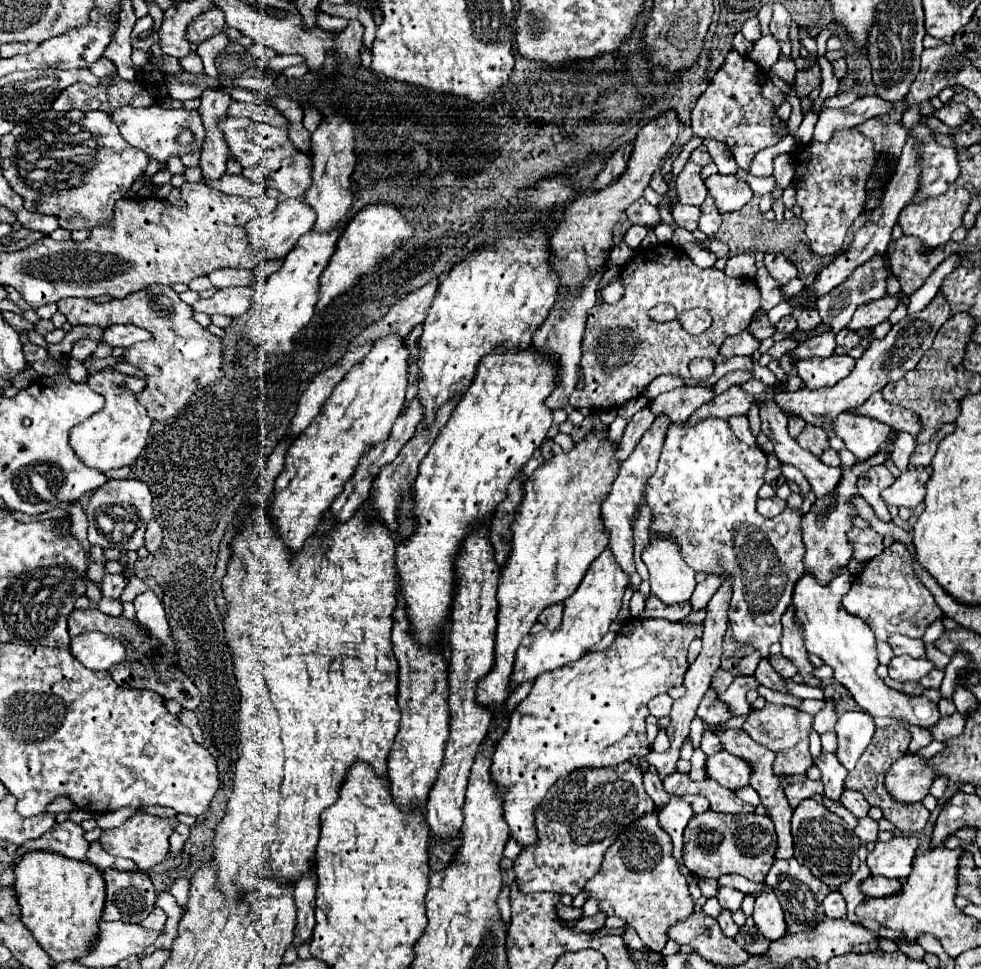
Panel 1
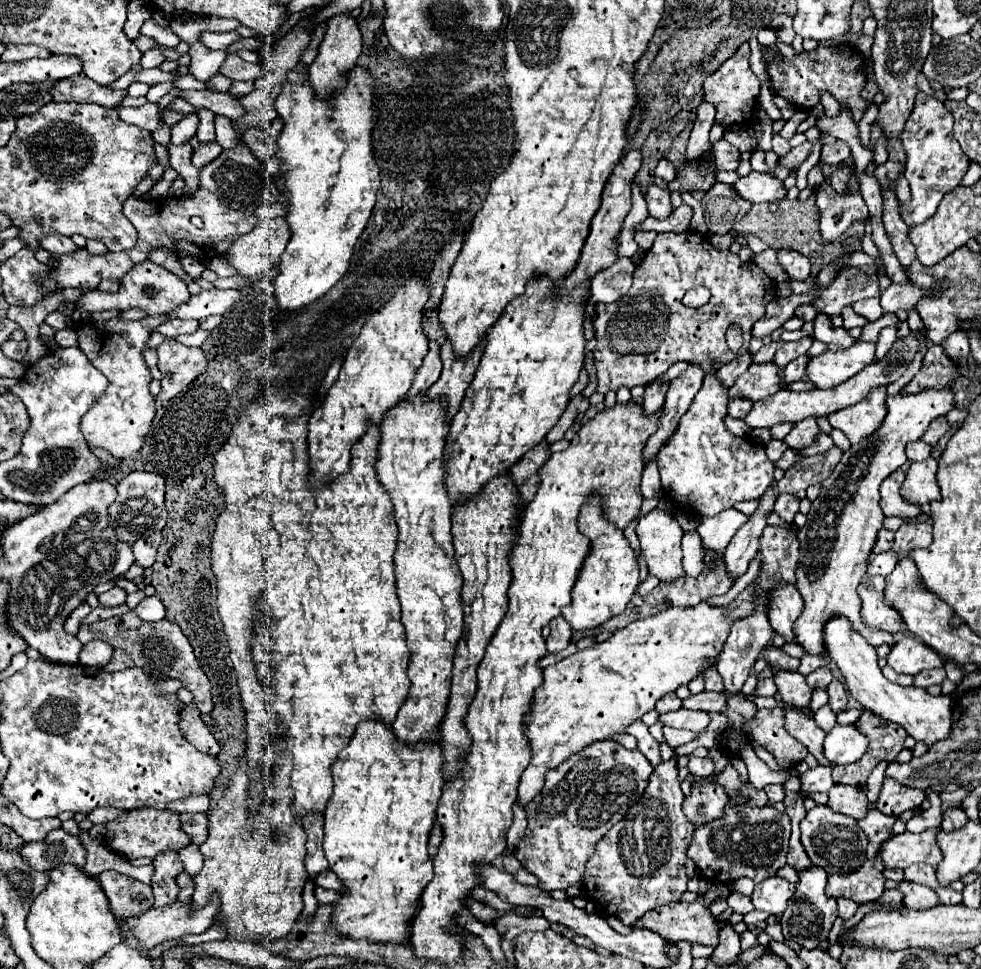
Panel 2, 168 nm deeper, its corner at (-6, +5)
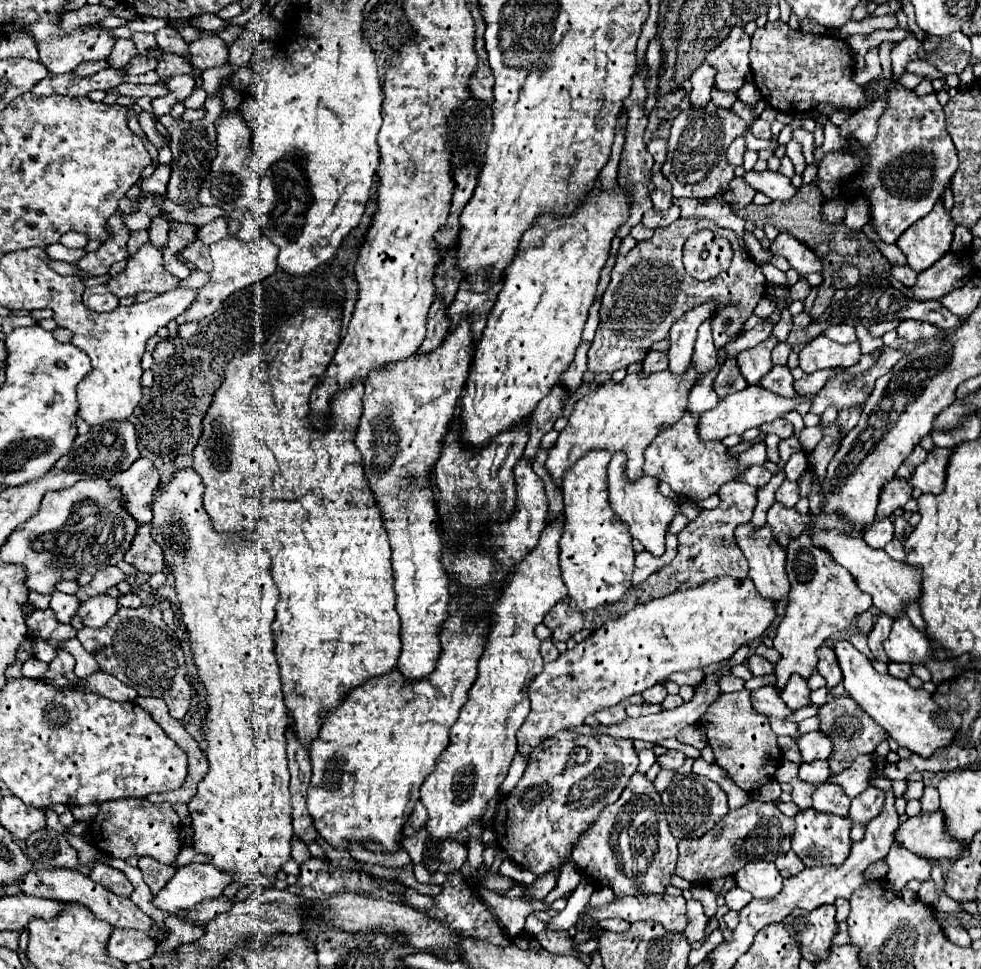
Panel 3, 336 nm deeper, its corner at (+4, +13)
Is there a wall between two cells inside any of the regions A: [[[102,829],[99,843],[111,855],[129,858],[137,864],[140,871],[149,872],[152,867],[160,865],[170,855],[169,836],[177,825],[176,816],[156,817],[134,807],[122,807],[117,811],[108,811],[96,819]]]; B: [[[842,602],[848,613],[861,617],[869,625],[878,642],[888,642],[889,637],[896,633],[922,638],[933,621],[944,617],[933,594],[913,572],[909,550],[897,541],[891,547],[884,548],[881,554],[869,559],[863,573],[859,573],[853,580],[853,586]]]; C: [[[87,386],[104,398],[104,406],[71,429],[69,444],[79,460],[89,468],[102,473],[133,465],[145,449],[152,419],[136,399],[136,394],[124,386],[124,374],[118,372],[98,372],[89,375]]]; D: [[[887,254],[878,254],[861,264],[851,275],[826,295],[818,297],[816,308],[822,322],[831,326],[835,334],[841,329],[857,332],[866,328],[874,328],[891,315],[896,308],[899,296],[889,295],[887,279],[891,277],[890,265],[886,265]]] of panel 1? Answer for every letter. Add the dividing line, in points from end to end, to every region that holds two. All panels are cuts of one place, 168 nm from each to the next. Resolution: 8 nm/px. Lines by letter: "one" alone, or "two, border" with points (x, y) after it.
A: two, border (138, 811), (118, 826), (102, 830)
B: one
C: one
D: two, border (888, 294), (861, 304), (853, 312), (846, 327)

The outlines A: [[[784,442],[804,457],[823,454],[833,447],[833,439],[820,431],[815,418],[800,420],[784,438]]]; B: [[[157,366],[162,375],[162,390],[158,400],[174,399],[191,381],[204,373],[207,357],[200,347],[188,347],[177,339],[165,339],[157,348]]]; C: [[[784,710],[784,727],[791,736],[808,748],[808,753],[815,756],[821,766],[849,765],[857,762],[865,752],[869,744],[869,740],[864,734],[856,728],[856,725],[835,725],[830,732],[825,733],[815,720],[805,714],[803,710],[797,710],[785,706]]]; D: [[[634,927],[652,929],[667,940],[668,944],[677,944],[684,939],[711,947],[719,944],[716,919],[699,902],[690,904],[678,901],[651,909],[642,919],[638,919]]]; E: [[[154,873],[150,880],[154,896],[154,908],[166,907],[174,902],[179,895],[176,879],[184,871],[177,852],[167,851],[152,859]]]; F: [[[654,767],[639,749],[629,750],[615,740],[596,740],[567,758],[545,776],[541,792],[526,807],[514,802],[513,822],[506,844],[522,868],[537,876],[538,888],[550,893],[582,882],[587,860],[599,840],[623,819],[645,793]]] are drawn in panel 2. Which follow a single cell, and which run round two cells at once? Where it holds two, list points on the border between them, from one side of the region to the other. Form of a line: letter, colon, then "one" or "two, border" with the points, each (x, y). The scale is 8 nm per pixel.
A: two, border (820, 431), (812, 442), (798, 451)
B: one
C: two, border (826, 733), (822, 741), (822, 754), (832, 765)
D: one
E: one
F: two, border (524, 807), (527, 824), (523, 837), (516, 844), (512, 852)

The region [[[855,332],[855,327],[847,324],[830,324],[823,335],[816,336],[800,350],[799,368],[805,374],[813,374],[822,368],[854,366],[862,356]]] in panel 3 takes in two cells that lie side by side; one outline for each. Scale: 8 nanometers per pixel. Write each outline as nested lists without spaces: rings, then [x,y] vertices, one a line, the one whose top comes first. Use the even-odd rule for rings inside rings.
[[[830,324],[823,335],[839,344],[849,344],[856,339],[855,327],[847,324]]]
[[[824,335],[816,336],[800,351],[798,366],[805,374],[813,374],[822,368],[854,366],[862,356],[858,339],[849,344],[839,344]]]

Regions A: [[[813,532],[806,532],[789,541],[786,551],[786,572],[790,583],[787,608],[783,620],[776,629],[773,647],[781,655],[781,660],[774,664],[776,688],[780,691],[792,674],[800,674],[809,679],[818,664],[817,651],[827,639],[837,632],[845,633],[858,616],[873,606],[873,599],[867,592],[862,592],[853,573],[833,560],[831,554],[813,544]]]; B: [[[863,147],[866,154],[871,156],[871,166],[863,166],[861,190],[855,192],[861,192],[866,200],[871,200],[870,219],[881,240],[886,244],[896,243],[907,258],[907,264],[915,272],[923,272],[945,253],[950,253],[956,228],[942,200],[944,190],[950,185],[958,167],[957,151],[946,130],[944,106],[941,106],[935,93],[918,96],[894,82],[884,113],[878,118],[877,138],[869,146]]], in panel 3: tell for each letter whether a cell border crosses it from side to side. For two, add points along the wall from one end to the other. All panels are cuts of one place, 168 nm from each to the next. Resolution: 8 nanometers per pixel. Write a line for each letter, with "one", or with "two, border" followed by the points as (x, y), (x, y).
A: one
B: two, border (941, 200), (939, 199), (927, 213), (914, 222), (896, 242)

